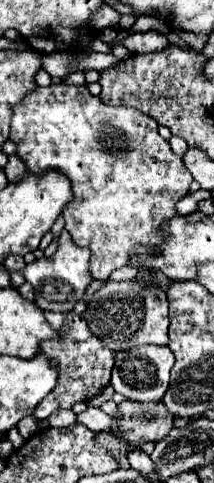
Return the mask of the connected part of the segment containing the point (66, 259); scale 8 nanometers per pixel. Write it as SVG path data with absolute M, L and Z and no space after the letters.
M63 231L59 237L59 247L57 247L55 255L53 257L41 257L41 259L25 265L25 269L21 269L21 275L25 277L27 283L33 285L35 303L41 309L65 313L65 311L71 311L75 307L75 303L83 297L87 285L93 281L87 263L89 263L89 249L77 247L73 243L73 239L69 237L69 233Z

